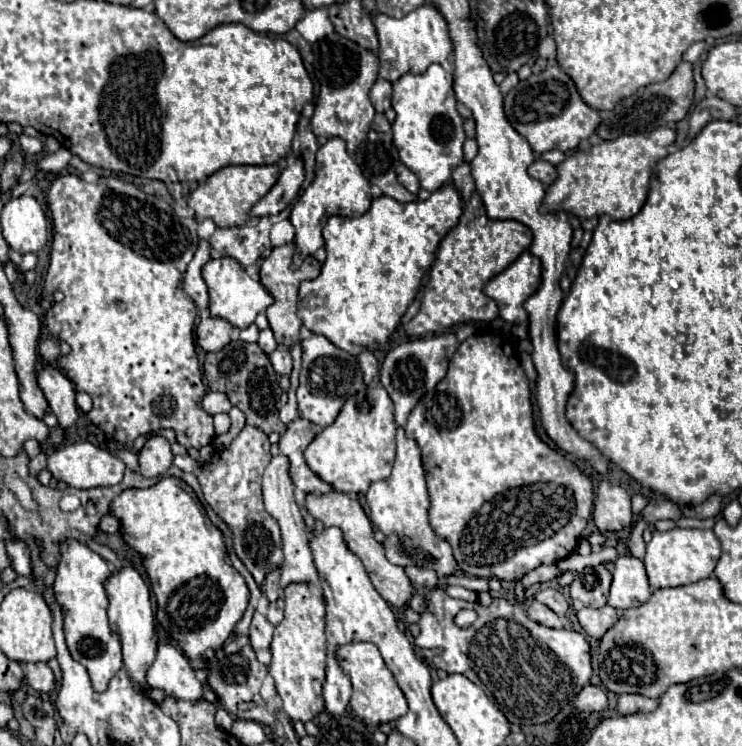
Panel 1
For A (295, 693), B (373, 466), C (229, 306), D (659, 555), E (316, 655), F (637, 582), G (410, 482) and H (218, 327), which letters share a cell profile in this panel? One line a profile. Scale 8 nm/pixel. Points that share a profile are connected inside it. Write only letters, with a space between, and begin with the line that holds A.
A E
B
C
D
F
G
H

